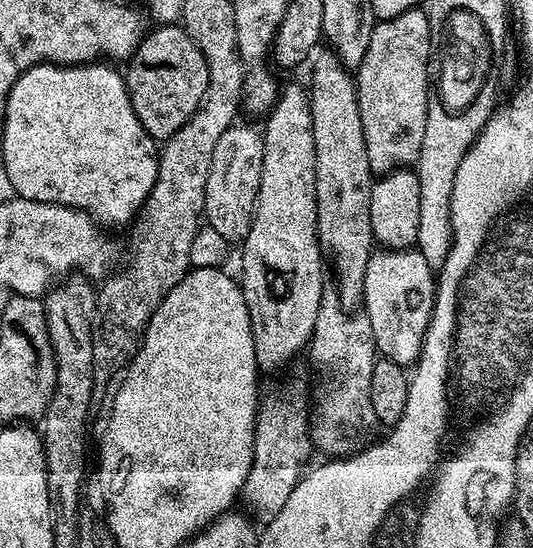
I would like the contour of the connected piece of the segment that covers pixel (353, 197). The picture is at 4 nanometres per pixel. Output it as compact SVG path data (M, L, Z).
M328 47L316 50L312 65L313 74L307 80L307 92L315 135L317 238L321 240L332 276L333 273L337 276L335 292L341 299L341 306L357 311L362 308L365 299L367 263L375 252L371 231L371 187L375 175L367 163L367 143L363 143L363 119L359 119L357 86L350 70Z

